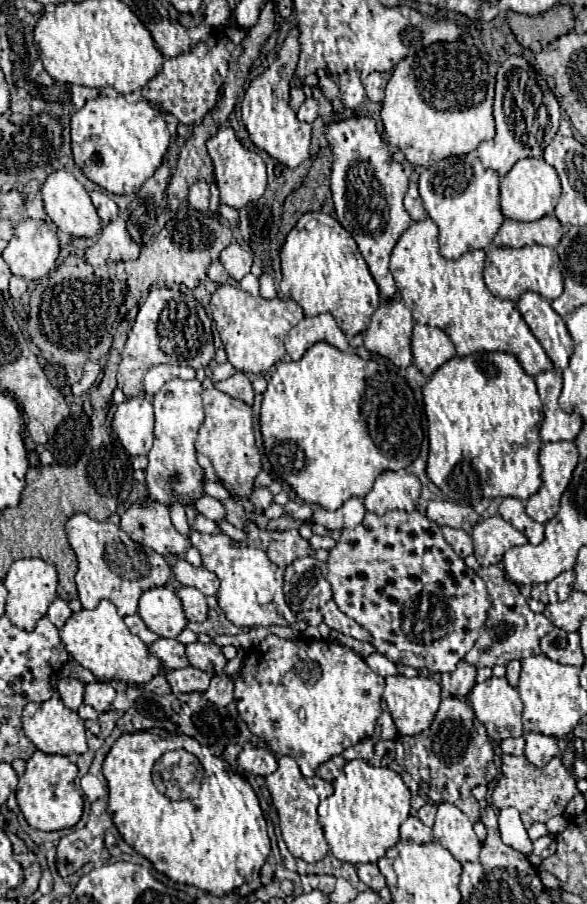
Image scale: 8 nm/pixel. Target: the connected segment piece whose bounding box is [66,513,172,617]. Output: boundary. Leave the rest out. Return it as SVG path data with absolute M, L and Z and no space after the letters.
M76 513L68 519L66 533L78 557L76 585L84 609L94 609L102 599L108 599L122 617L134 615L138 613L138 599L144 591L172 581L172 569L164 557L144 545L132 543L114 523L100 523L84 513Z

